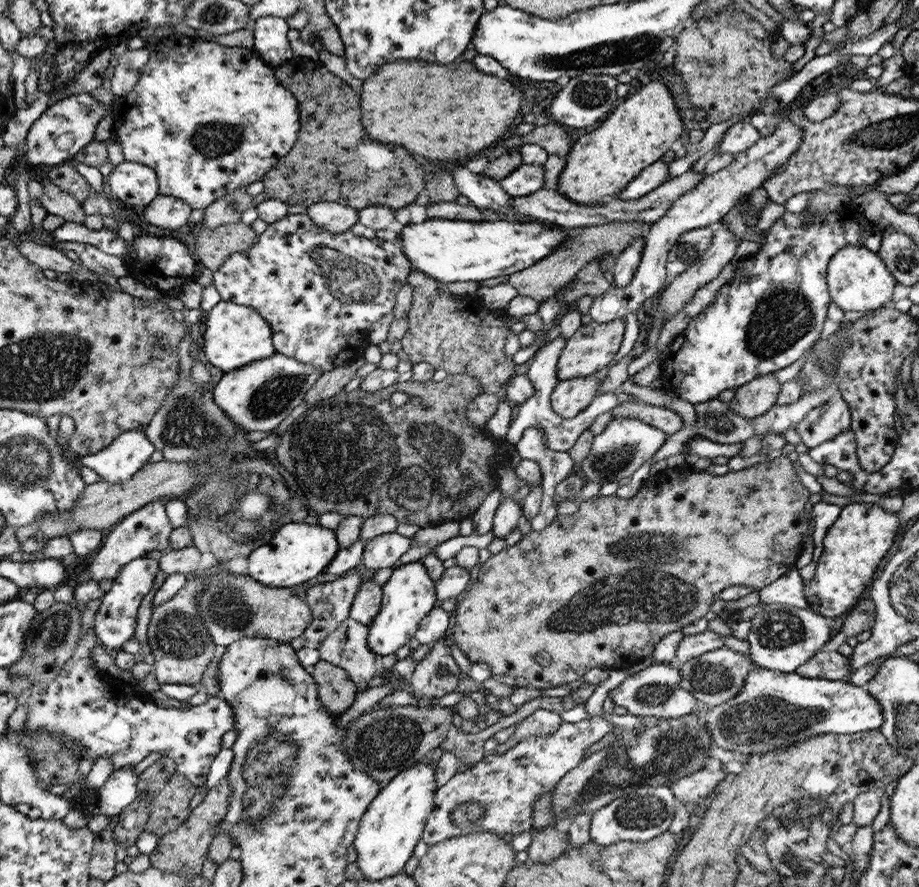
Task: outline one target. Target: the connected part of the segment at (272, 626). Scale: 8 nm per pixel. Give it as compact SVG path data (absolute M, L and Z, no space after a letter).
M225 573L211 575L206 584L206 590L201 593L198 600L199 612L201 618L205 620L206 627L209 628L209 633L213 635L214 642L220 646L227 647L242 637L254 635L288 643L294 638L302 636L313 622L313 612L310 611L309 604L294 595L290 587L288 589L268 587L244 574L230 577Z

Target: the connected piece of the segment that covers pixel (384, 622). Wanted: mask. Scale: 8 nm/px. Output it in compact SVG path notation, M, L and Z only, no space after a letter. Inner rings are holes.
M420 561L395 568L390 580L381 588L382 607L377 618L368 627L368 647L372 653L383 657L394 654L400 646L414 638L421 621L435 608L437 593L426 566Z

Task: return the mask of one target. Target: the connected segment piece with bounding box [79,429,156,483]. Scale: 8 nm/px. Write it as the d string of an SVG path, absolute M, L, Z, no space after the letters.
M134 429L122 433L99 453L80 457L79 462L92 468L102 480L121 483L136 476L155 450L144 430Z

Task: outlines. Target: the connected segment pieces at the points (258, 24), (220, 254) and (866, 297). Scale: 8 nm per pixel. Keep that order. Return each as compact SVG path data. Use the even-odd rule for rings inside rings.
M262 16L252 25L254 31L253 49L261 54L266 64L281 66L282 62L292 58L292 48L286 39L289 30L286 19L277 16Z
M239 222L209 228L202 223L195 230L195 253L202 264L216 272L228 256L252 248L258 237L250 225Z
M844 246L830 258L827 264L827 290L831 302L844 312L865 315L892 305L894 288L898 283L882 257L865 246Z

